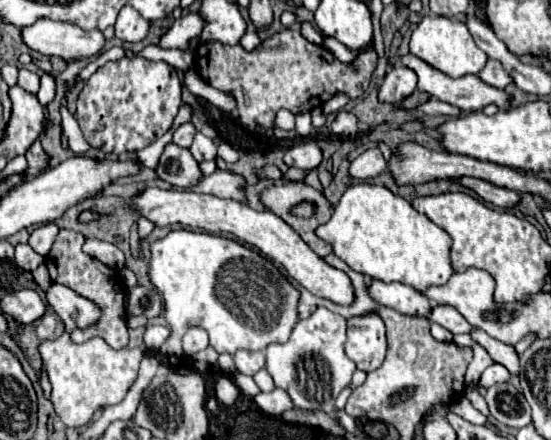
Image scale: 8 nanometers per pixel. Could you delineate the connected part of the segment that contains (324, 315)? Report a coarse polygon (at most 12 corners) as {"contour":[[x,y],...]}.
{"contour":[[328,308],[266,346],[266,370],[296,408],[334,412],[354,362]]}

